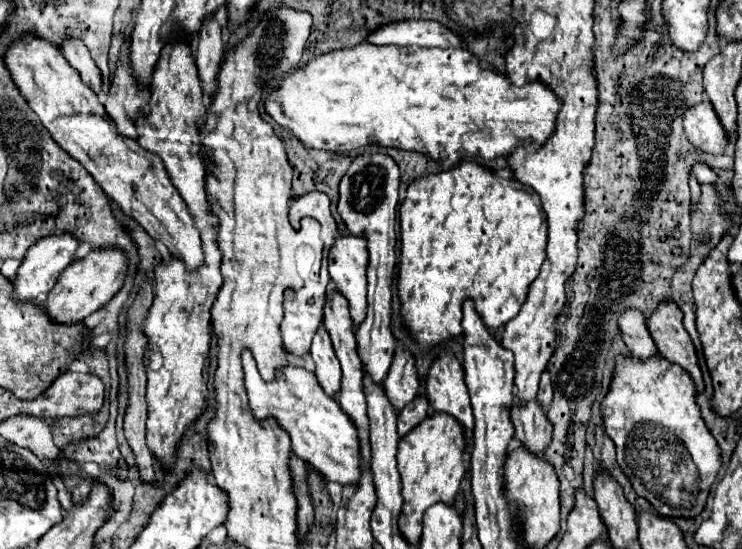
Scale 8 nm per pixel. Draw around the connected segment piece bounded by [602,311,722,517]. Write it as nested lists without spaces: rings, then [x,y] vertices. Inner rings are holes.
[[[624,311],[620,315],[620,331],[634,359],[616,359],[612,385],[602,401],[604,429],[616,445],[618,465],[630,479],[634,491],[648,499],[662,517],[696,517],[706,503],[706,497],[700,493],[698,471],[698,467],[706,465],[696,465],[696,461],[722,461],[720,445],[700,415],[696,385],[684,369],[668,363],[664,357],[656,357],[658,347],[640,311]]]

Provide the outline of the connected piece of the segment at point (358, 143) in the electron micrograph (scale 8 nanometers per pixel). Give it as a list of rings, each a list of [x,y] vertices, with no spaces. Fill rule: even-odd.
[[[410,19],[390,23],[376,29],[368,41],[350,49],[332,51],[310,59],[308,65],[284,77],[280,87],[270,93],[266,99],[266,111],[274,117],[276,123],[288,127],[306,147],[350,153],[368,143],[378,143],[382,147],[420,151],[446,165],[454,165],[456,157],[480,157],[486,161],[508,157],[518,147],[524,147],[528,153],[536,153],[556,129],[556,117],[562,109],[562,99],[546,83],[534,79],[522,87],[512,85],[506,73],[500,73],[494,65],[480,61],[472,51],[460,49],[464,43],[462,35],[454,33],[450,27],[438,21]]]

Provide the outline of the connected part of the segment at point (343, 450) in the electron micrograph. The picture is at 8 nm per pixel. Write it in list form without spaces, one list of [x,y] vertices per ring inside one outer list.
[[[250,351],[242,353],[244,365],[244,383],[248,391],[248,401],[256,419],[276,417],[278,423],[288,431],[292,439],[292,451],[316,467],[326,481],[336,481],[340,485],[356,485],[362,475],[362,453],[360,437],[354,421],[340,407],[340,403],[326,395],[316,375],[302,367],[284,367],[278,371],[278,379],[264,383]]]

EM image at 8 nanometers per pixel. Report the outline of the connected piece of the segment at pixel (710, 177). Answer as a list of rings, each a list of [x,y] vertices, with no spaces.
[[[696,165],[696,167],[692,167],[692,173],[696,175],[698,183],[714,183],[714,181],[718,179],[718,175],[716,175],[710,167],[706,167],[706,165]]]

